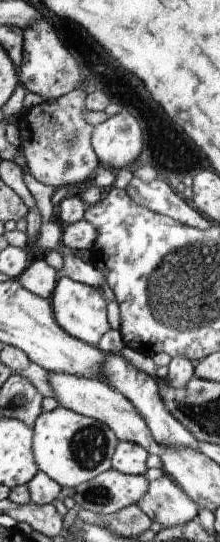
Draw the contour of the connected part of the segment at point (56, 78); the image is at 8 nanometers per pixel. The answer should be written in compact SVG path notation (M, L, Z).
M45 20L24 28L24 60L19 67L20 84L28 92L39 94L45 101L59 99L83 84L78 63L65 48L55 29Z

